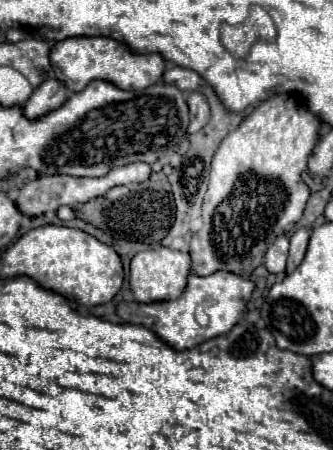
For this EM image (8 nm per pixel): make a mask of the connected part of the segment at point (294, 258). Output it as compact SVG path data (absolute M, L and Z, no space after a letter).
M306 227L298 229L298 231L290 237L290 253L288 253L286 275L292 275L292 271L302 263L302 259L304 259L304 255L306 255L308 239L310 239L310 229L306 229Z

